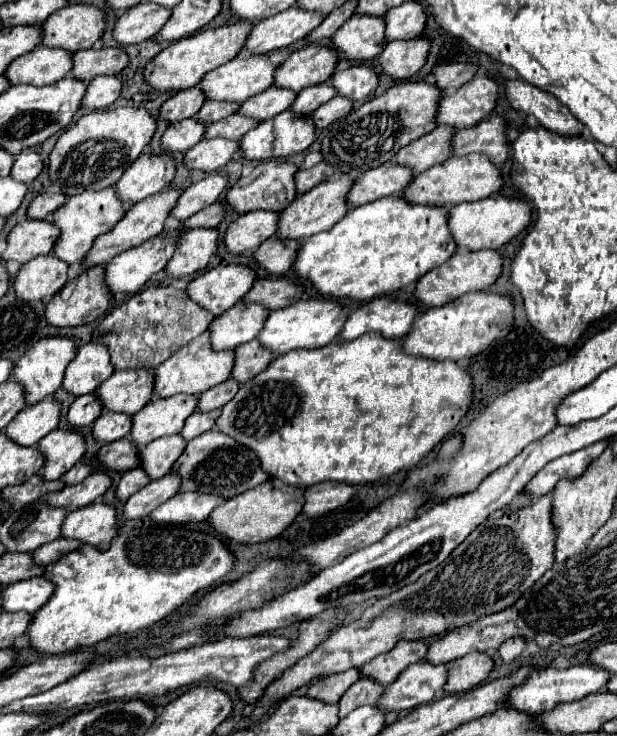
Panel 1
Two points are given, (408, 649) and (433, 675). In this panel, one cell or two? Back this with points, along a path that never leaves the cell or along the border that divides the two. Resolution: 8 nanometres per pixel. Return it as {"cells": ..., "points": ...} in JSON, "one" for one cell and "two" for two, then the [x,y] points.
{"cells":"two","points":[[384,687],[392,684],[401,675],[401,672],[404,672],[411,664],[416,664],[425,659]]}

